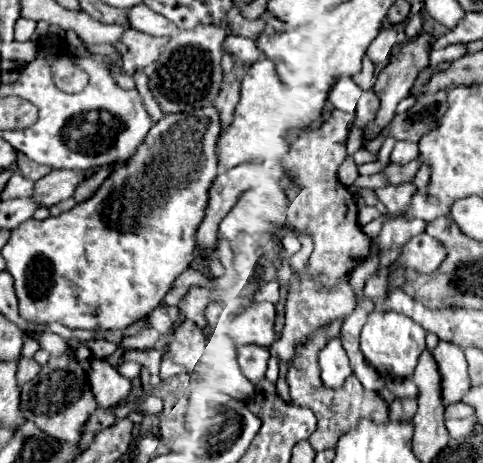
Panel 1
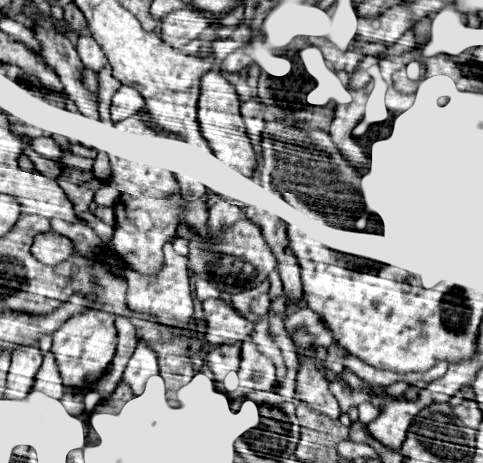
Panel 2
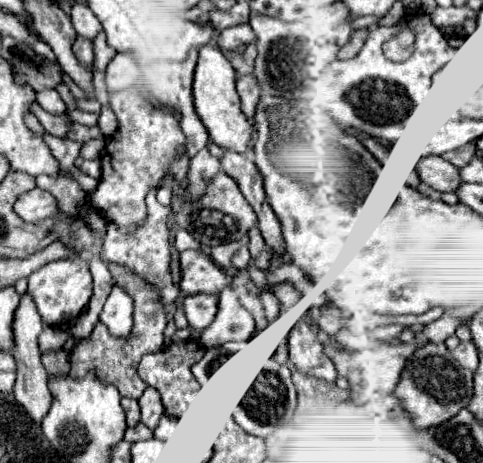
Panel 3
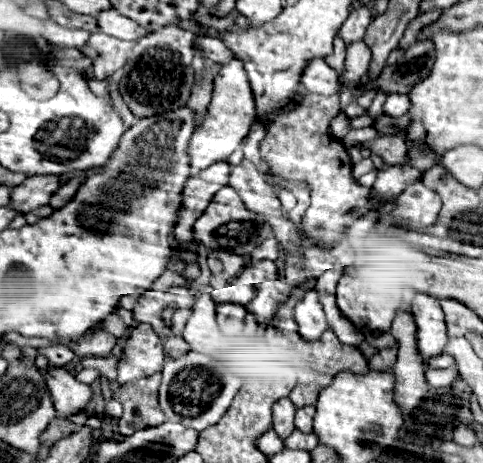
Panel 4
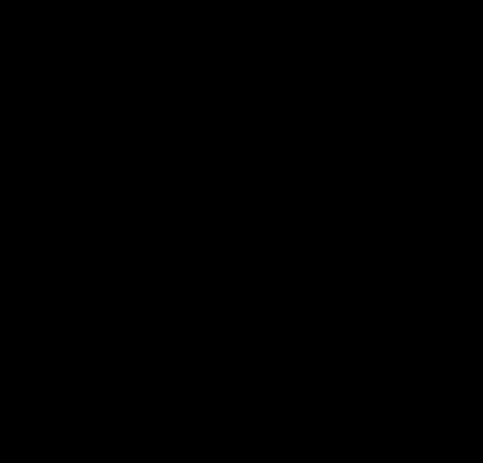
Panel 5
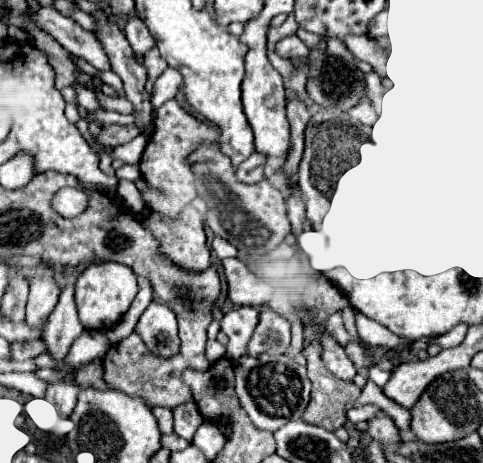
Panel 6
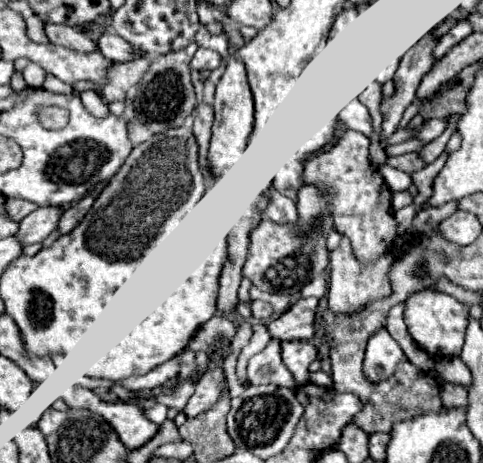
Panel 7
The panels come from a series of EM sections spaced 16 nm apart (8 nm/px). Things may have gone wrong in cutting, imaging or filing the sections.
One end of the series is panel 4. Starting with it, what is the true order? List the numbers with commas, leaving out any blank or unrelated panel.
4, 1, 3, 2, 7, 6

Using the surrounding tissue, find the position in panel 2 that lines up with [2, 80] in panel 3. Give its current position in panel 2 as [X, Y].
[1, 131]

